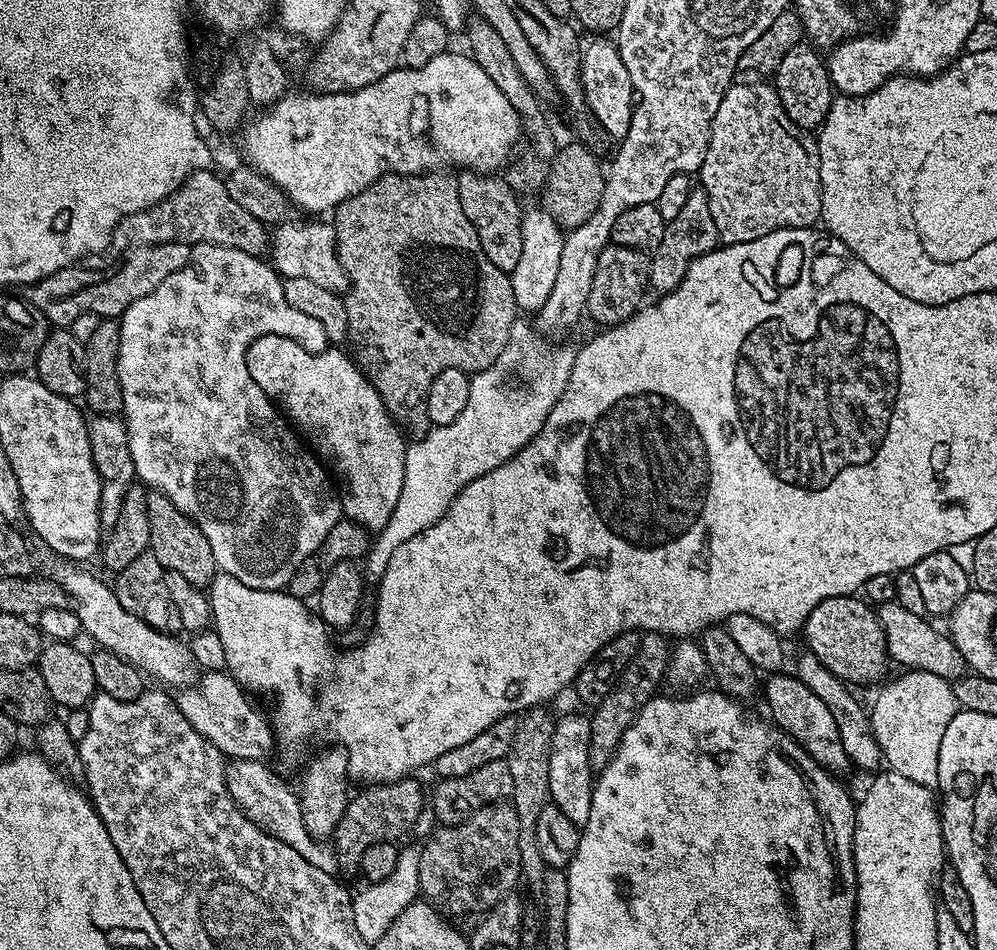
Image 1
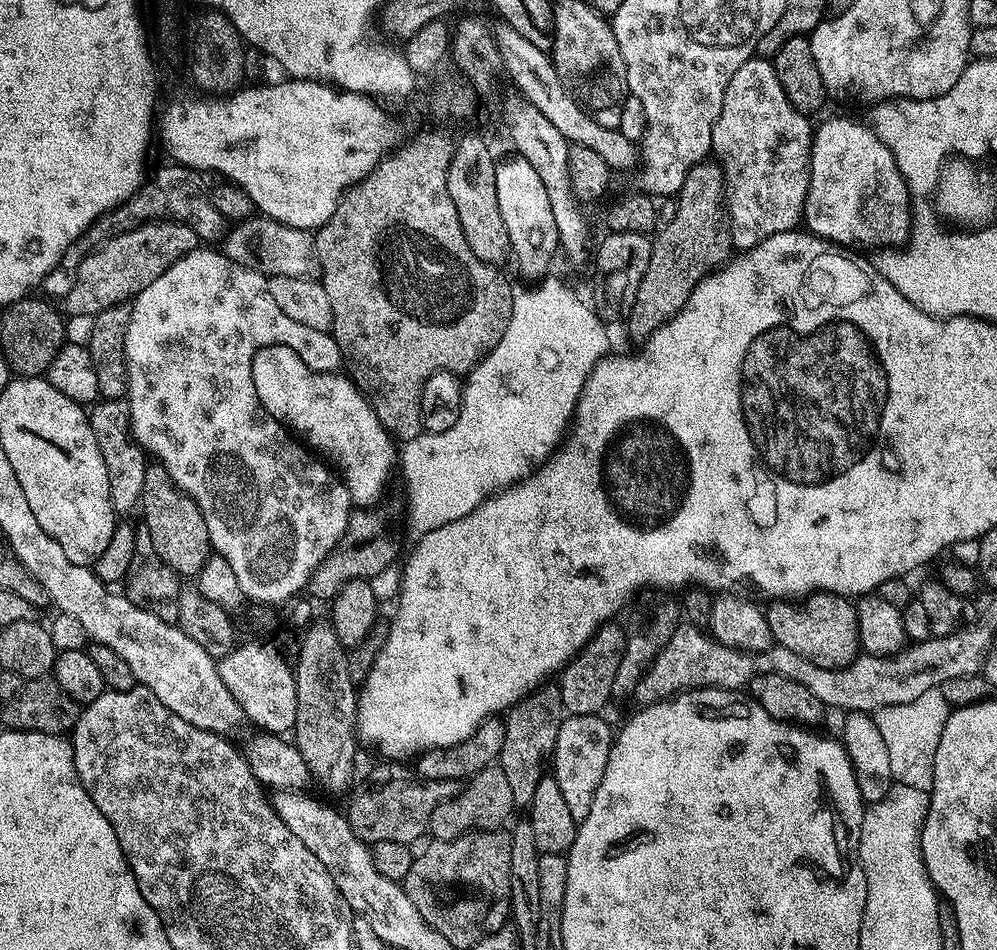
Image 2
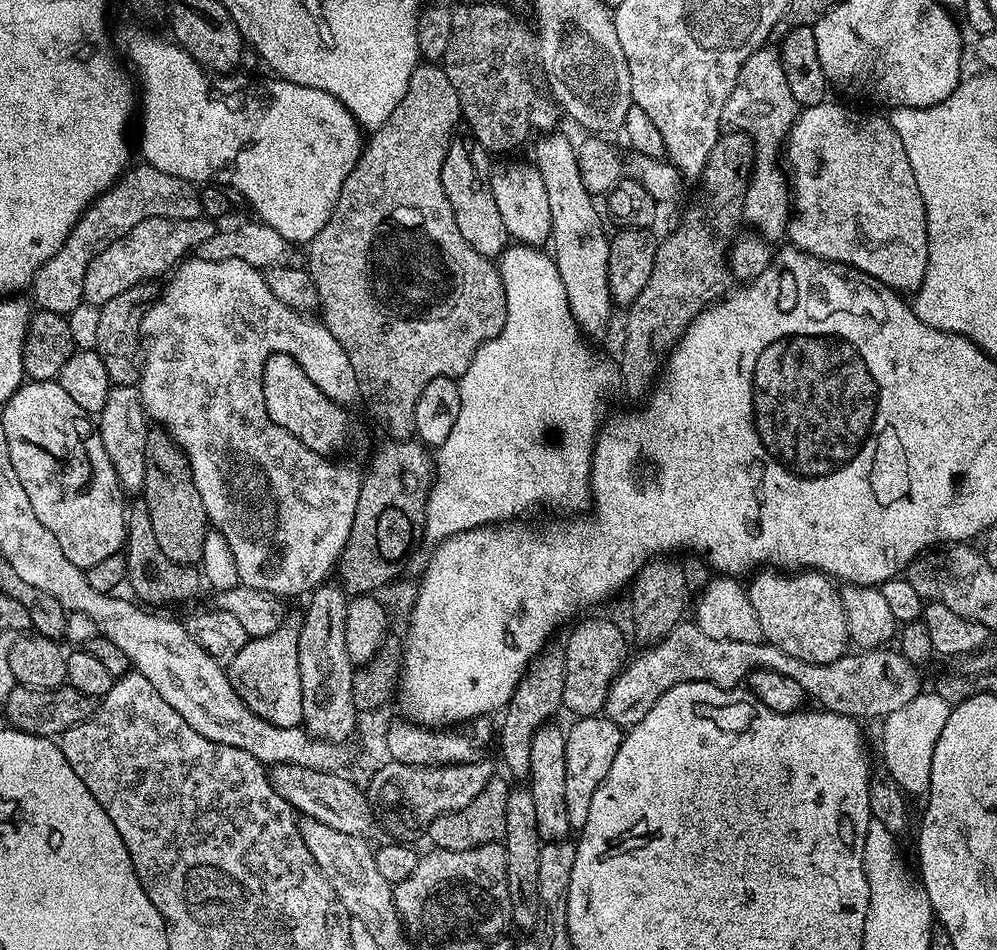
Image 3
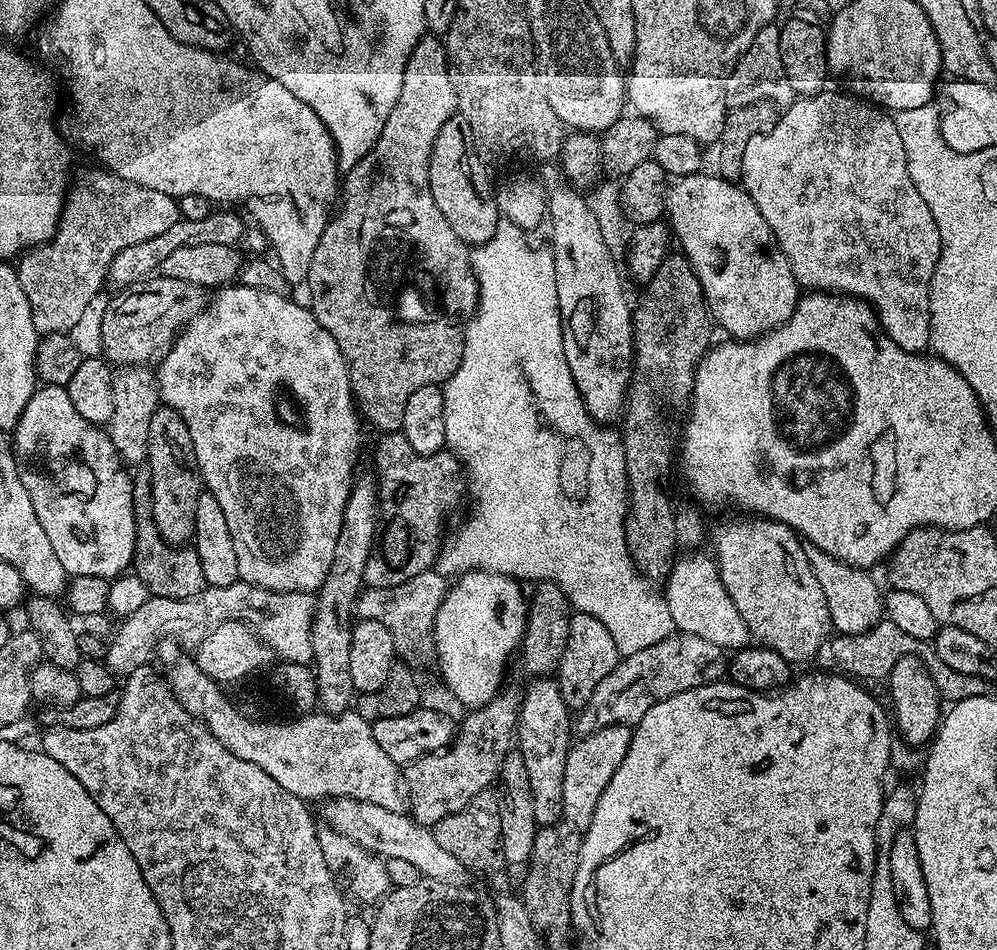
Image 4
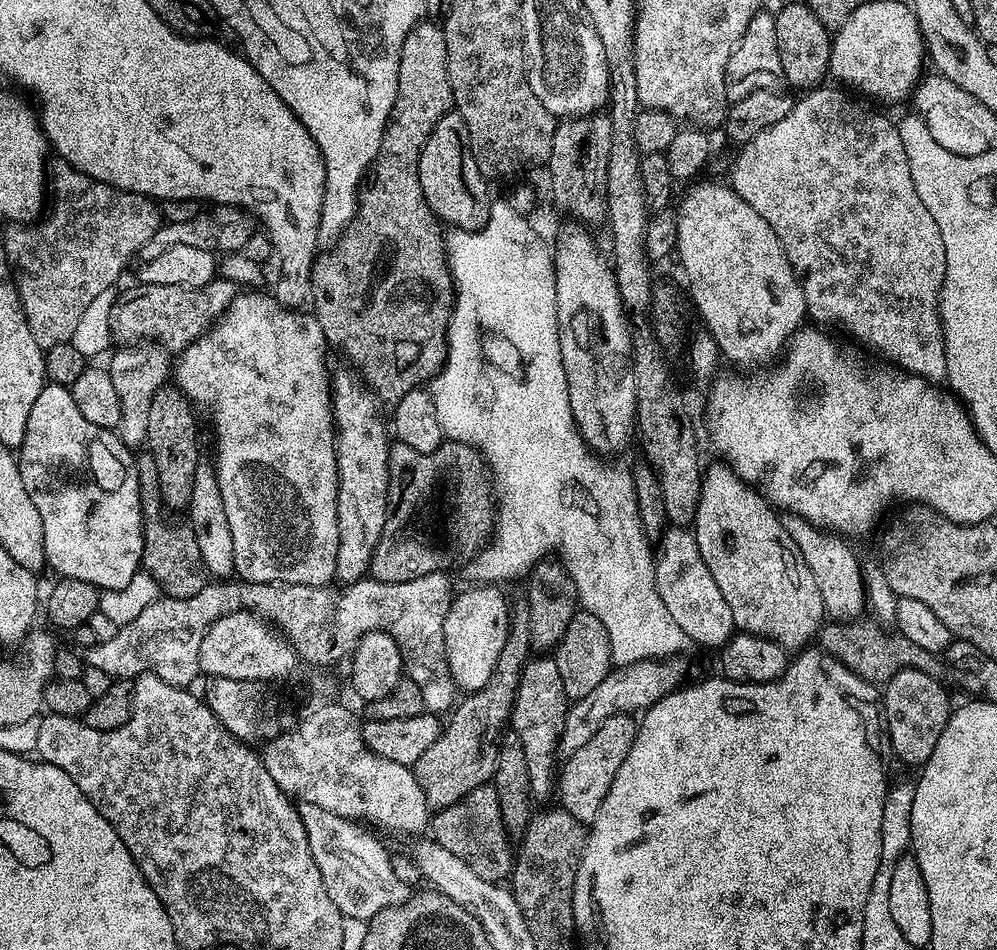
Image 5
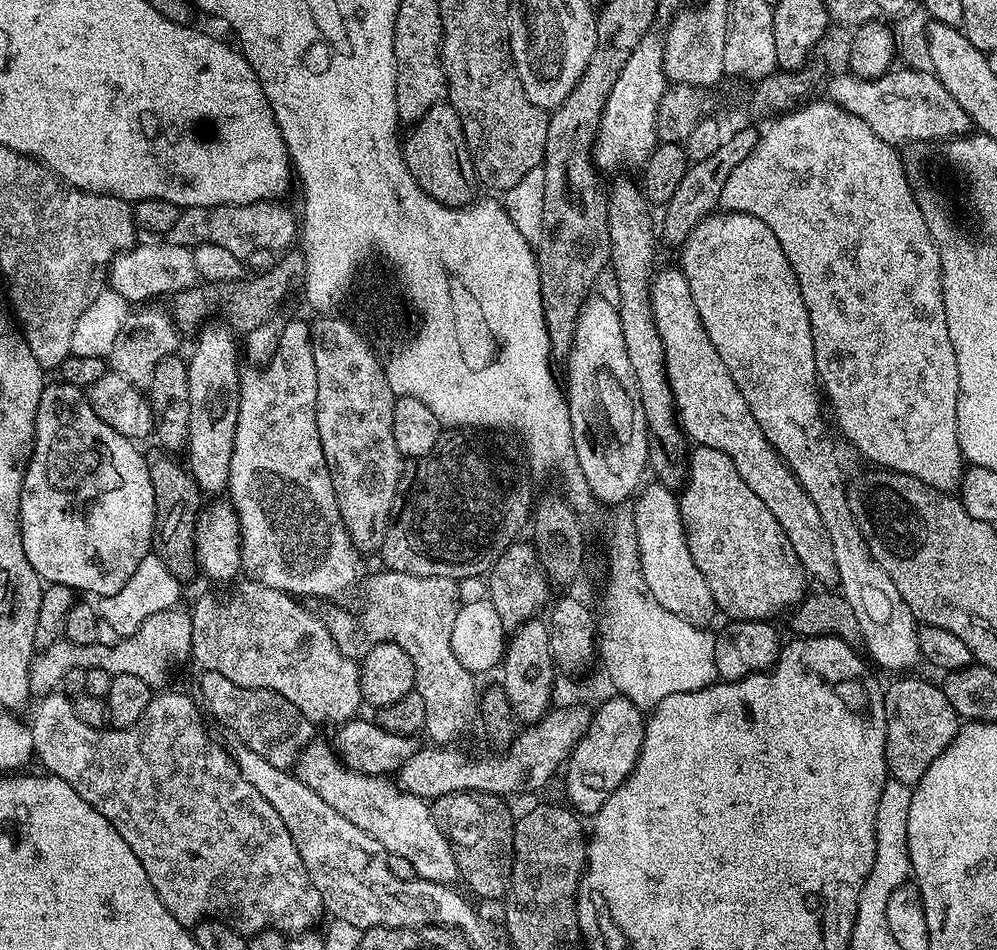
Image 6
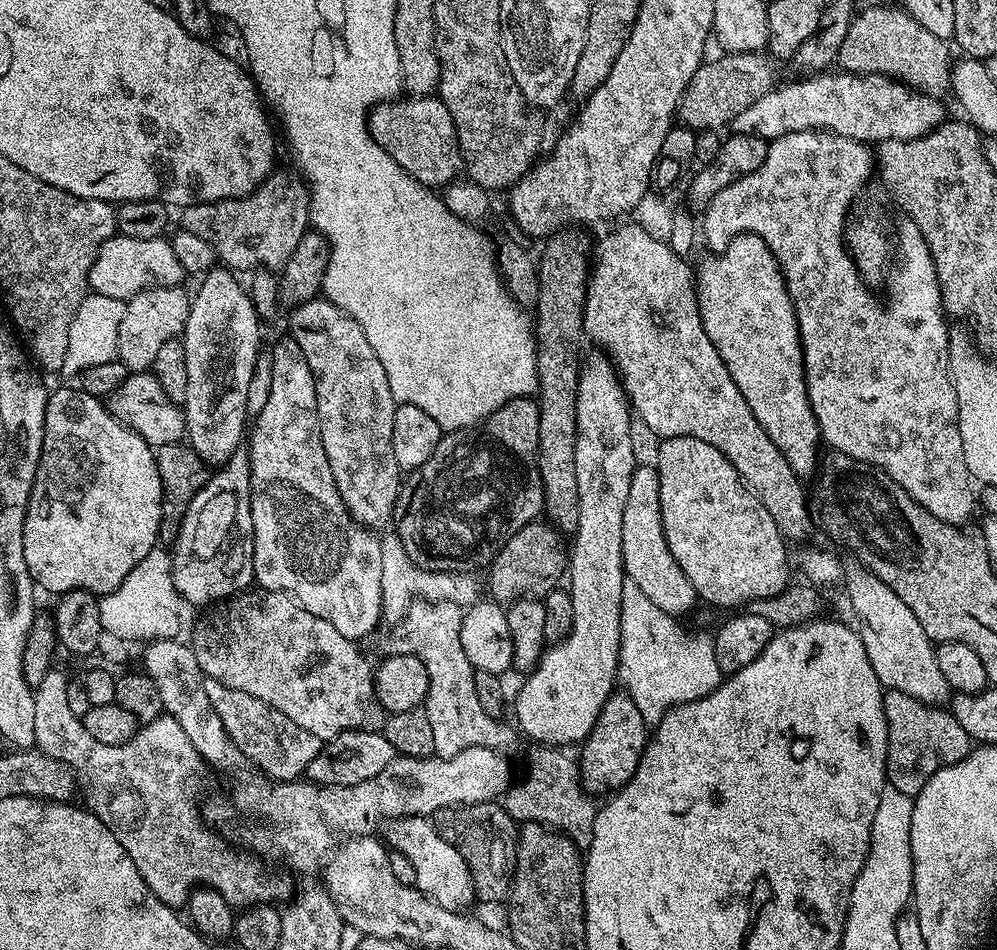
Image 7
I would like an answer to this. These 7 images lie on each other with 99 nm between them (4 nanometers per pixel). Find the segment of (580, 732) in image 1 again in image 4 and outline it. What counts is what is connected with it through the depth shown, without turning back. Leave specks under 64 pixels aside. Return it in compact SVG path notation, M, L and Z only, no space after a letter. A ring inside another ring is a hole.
M610 725L596 733L581 735L568 750L566 758L566 774L562 778L562 810L563 823L569 824L581 834L594 822L594 810L598 810L598 798L606 794L606 786L610 786L610 778L614 778L614 770L622 766L622 758L626 758L626 750L630 750L632 728L626 725Z

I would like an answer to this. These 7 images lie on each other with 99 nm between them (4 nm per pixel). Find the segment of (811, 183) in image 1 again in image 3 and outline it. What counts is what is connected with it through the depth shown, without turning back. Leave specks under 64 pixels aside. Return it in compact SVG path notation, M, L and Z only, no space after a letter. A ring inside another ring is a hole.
M765 46L750 54L734 82L734 90L730 90L730 98L726 98L722 121L729 129L744 132L752 140L755 155L752 174L748 177L744 191L742 216L769 242L783 237L788 227L792 193L789 177L782 167L782 149L797 115L798 105L794 94L790 94L790 86L786 86L786 74L782 74L779 51L775 47Z

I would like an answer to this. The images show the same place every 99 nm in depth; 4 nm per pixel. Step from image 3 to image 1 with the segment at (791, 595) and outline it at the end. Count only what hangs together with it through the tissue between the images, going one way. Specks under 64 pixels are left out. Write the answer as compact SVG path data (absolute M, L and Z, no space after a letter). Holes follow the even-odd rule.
M859 595L826 598L826 602L818 602L818 606L814 606L814 610L810 610L806 618L802 629L803 636L805 642L808 643L807 651L813 652L818 662L822 662L838 679L849 685L868 684L871 680L878 679L887 668L890 668L888 647L877 609Z

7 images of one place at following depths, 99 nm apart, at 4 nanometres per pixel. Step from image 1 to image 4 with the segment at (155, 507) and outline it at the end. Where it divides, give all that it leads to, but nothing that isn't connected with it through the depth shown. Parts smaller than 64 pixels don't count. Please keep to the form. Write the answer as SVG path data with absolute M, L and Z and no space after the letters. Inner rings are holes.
M161 406L154 410L150 418L150 442L146 467L152 479L152 497L154 498L154 522L158 526L158 534L167 544L184 546L194 537L194 514L198 514L198 498L202 491L200 479L200 463L194 454L194 442L190 438L190 430L186 422L182 422L182 414L178 410Z

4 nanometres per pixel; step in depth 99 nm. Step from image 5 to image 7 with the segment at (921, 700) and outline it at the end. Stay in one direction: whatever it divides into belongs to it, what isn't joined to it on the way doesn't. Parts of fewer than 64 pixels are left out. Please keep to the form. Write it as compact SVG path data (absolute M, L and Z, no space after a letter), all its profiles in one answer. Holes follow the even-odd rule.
M888 690L884 694L884 713L888 727L884 774L887 783L894 790L902 790L902 794L915 798L938 770L969 754L970 737L958 726L958 718L954 718L947 707L927 704L905 692Z

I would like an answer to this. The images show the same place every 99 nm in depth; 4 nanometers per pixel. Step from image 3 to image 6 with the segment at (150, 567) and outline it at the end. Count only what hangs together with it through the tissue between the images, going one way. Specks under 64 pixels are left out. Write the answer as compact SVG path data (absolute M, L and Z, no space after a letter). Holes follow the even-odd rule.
M159 446L147 449L146 459L150 470L150 486L156 495L156 531L154 533L154 552L166 564L166 570L181 582L188 582L192 571L197 571L196 562L196 517L202 507L202 493L196 479L183 463L175 460L171 451Z

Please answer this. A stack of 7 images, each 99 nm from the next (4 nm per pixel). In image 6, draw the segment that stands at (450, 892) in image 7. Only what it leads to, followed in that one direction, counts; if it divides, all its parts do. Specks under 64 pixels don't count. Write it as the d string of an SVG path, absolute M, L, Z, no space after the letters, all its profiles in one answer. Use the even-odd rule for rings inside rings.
M313 742L305 746L304 751L295 762L294 775L302 782L306 782L306 786L310 786L310 790L314 790L318 794L318 798L322 798L322 802L326 802L326 806L338 810L338 814L342 814L342 818L350 818L350 822L354 822L354 826L358 826L358 830L366 830L366 834L370 834L370 838L374 838L374 842L381 844L385 852L408 859L414 866L419 879L451 885L452 879L455 881L459 877L460 871L448 839L432 820L429 801L401 790L393 781L392 785L391 779L382 776L367 776L350 770L337 756L335 747L331 743Z

